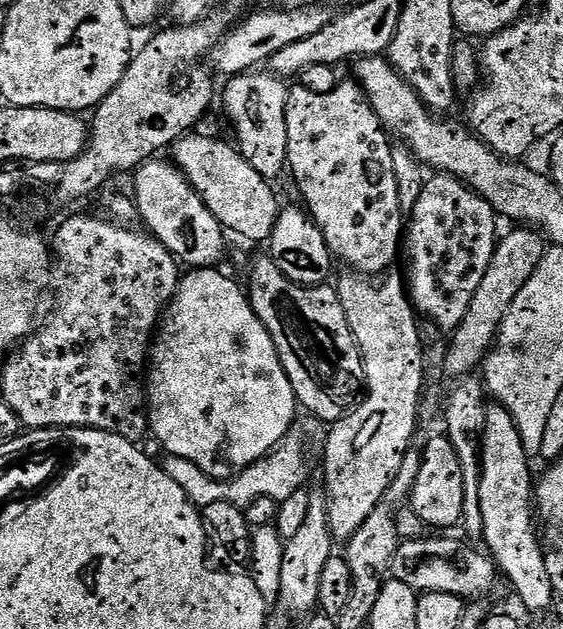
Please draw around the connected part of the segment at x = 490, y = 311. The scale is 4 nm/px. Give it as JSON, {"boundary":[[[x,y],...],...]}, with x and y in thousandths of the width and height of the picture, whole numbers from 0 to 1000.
{"boundary":[[[924,359],[902,377],[890,380],[877,397],[877,410],[870,410],[870,423],[863,429],[863,442],[856,442],[856,455],[849,455],[849,467],[842,467],[842,480],[835,480],[835,493],[828,493],[828,506],[801,529],[803,542],[792,547],[792,564],[785,591],[801,601],[815,601],[858,580],[865,564],[874,558],[881,533],[888,529],[888,515],[899,506],[913,474],[920,474],[920,461],[941,448],[941,436],[956,429],[963,410],[970,405],[970,383],[957,367],[938,359]]]}

